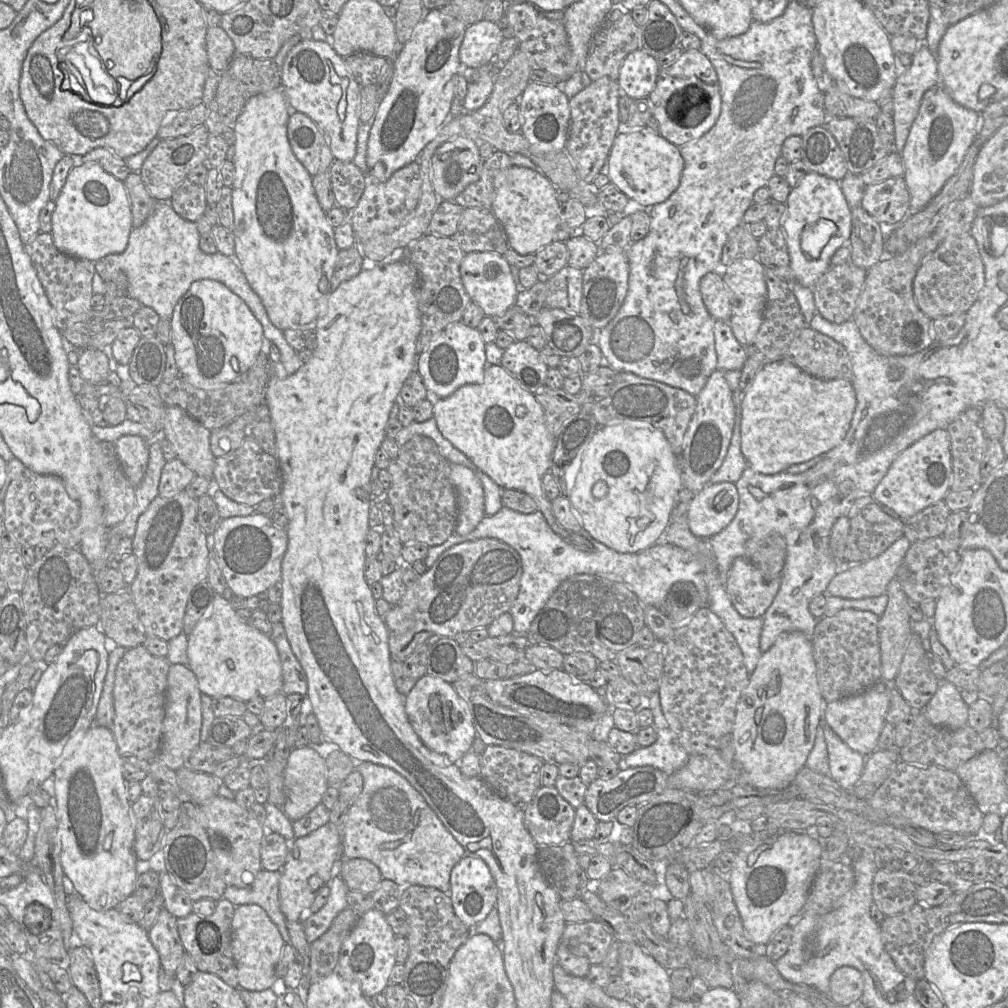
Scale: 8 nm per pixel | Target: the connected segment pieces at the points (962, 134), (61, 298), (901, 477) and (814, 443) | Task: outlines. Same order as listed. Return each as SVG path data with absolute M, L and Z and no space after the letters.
M941 85L925 92L902 152L903 178L910 193L909 214L926 207L955 174L982 123L981 113L957 104Z
M39 233L32 242L24 245L24 250L50 302L58 330L63 332L75 325L85 325L92 314L92 280L97 272L95 262L62 253L55 247L51 233Z
M936 429L905 450L892 462L872 493L880 505L895 511L899 519L914 516L926 507L944 500L951 489L952 456L947 429Z
M782 359L762 366L741 404L741 451L755 471L774 475L794 464L828 453L844 439L856 407L855 390L846 380L821 379Z

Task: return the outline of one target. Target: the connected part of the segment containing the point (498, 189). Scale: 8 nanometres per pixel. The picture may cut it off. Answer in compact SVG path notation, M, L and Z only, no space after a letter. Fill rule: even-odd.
M513 165L497 176L492 212L504 229L509 247L520 255L536 254L553 242L560 224L560 203L553 183L541 172L527 167Z

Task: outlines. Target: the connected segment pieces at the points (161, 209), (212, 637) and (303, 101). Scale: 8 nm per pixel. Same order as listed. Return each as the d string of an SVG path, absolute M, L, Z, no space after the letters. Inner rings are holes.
M156 201L153 211L146 221L137 228L133 228L129 235L128 245L120 254L110 254L102 261L122 271L128 281L128 295L137 299L142 306L152 308L160 318L170 319L174 307L179 299L188 291L191 284L197 280L212 279L221 282L233 293L239 296L249 307L251 312L261 323L264 338L273 343L280 350L280 362L271 366L272 374L278 378L285 378L295 373L303 364L296 352L287 342L283 332L279 330L269 319L267 310L261 298L250 287L244 273L235 258L225 256L219 252L206 254L199 247L200 234L195 222L183 219L172 208L170 202Z
M216 592L211 612L205 614L188 635L187 657L201 693L211 698L232 697L247 703L253 697L266 699L282 690L282 665L270 636L241 620L230 602Z
M301 39L293 46L281 67L282 85L290 109L304 113L318 126L328 140L328 146L336 160L353 161L357 147L357 133L360 125L359 103L361 86L347 69L345 59L338 55L328 41Z

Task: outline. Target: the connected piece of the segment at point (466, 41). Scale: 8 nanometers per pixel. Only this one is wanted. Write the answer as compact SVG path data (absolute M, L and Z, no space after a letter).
M482 19L467 26L459 50L463 68L479 68L494 61L503 40L498 23Z

